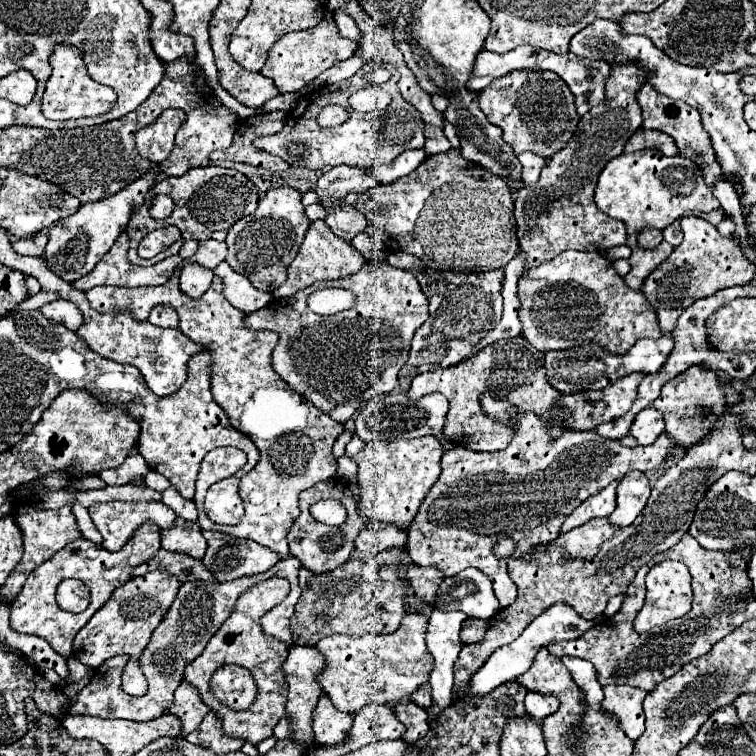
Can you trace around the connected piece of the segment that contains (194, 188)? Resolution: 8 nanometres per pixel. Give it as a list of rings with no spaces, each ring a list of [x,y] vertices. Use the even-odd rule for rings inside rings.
[[[210,165],[210,167],[198,167],[198,169],[190,169],[188,173],[184,173],[182,177],[166,177],[162,181],[158,181],[150,191],[148,191],[148,199],[144,201],[144,205],[140,205],[130,221],[128,221],[128,227],[126,227],[126,233],[130,237],[130,251],[128,251],[128,259],[132,265],[138,265],[138,267],[150,267],[150,265],[156,265],[158,261],[170,257],[170,255],[176,255],[180,251],[182,245],[170,245],[164,253],[152,257],[152,259],[142,259],[138,253],[136,253],[136,247],[138,243],[142,241],[142,237],[154,229],[160,229],[160,227],[168,227],[168,225],[176,225],[182,233],[182,241],[186,239],[196,239],[196,241],[204,241],[204,239],[210,239],[214,231],[228,231],[238,219],[246,217],[246,215],[252,215],[256,211],[256,203],[258,203],[258,189],[256,185],[242,173],[234,171],[234,169],[224,169],[224,167],[216,167],[216,165]],[[156,195],[170,195],[174,199],[174,211],[170,217],[166,219],[154,219],[150,215],[150,205],[152,205],[152,199]]]

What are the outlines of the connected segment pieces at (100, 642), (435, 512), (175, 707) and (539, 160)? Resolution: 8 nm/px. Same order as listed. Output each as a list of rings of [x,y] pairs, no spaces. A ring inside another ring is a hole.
[[[152,571],[152,573],[146,573],[144,577],[134,577],[128,583],[124,583],[120,589],[116,589],[116,593],[112,593],[112,597],[108,599],[108,605],[102,605],[92,615],[92,619],[76,633],[74,657],[88,667],[98,667],[114,655],[120,655],[120,653],[130,655],[123,672],[122,687],[131,696],[144,695],[146,678],[140,673],[140,667],[136,665],[136,657],[144,651],[152,631],[158,627],[158,623],[170,609],[178,593],[178,587],[180,587],[180,581],[166,571]]]
[[[528,413],[518,417],[518,433],[512,443],[496,453],[476,453],[462,447],[454,447],[442,455],[442,473],[424,497],[418,515],[408,527],[408,555],[416,565],[436,567],[444,575],[456,575],[466,567],[480,569],[494,587],[494,595],[500,607],[508,607],[516,599],[516,585],[508,577],[508,559],[494,555],[494,545],[502,539],[512,539],[516,549],[512,557],[530,553],[534,545],[548,543],[560,535],[560,525],[580,503],[602,491],[614,479],[622,479],[628,471],[656,469],[668,453],[672,441],[662,441],[662,435],[648,446],[624,447],[618,441],[604,439],[594,431],[580,433],[574,429],[562,429],[560,437],[550,437],[552,427],[542,417]]]
[[[182,681],[180,687],[176,689],[174,703],[168,709],[168,713],[176,715],[180,719],[180,723],[182,723],[182,733],[180,735],[182,737],[192,733],[200,725],[200,721],[204,719],[204,715],[208,711],[210,709],[202,703],[198,691],[190,683],[186,683],[186,681]]]
[[[522,153],[518,155],[524,171],[522,171],[522,181],[526,185],[534,183],[538,177],[540,177],[540,171],[544,169],[544,161],[546,157],[540,157],[540,155],[534,155],[534,153]]]

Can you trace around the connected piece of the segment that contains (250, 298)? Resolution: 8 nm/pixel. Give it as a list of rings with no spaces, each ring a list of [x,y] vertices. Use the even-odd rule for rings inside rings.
[[[222,261],[216,267],[216,275],[222,279],[224,285],[224,297],[242,313],[252,313],[258,311],[262,307],[266,307],[268,303],[272,303],[272,293],[260,293],[250,281],[248,277],[240,277],[240,273],[234,273],[232,267]]]

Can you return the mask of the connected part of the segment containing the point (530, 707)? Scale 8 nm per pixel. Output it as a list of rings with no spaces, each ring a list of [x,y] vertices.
[[[528,691],[526,695],[526,711],[534,717],[534,719],[544,719],[550,713],[554,713],[558,709],[560,701],[552,695],[544,695],[544,693],[532,693]]]

